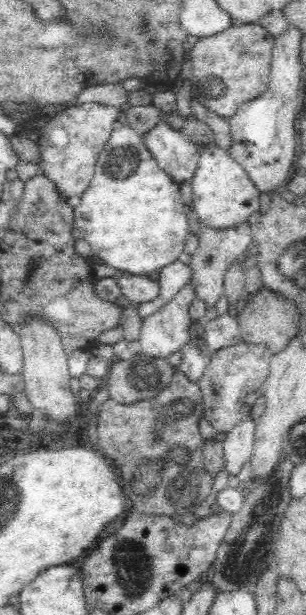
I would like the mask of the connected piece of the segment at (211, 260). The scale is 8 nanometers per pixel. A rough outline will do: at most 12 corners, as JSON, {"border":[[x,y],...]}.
{"border":[[248,221],[204,227],[191,255],[198,298],[211,308],[225,272],[248,250]]}

